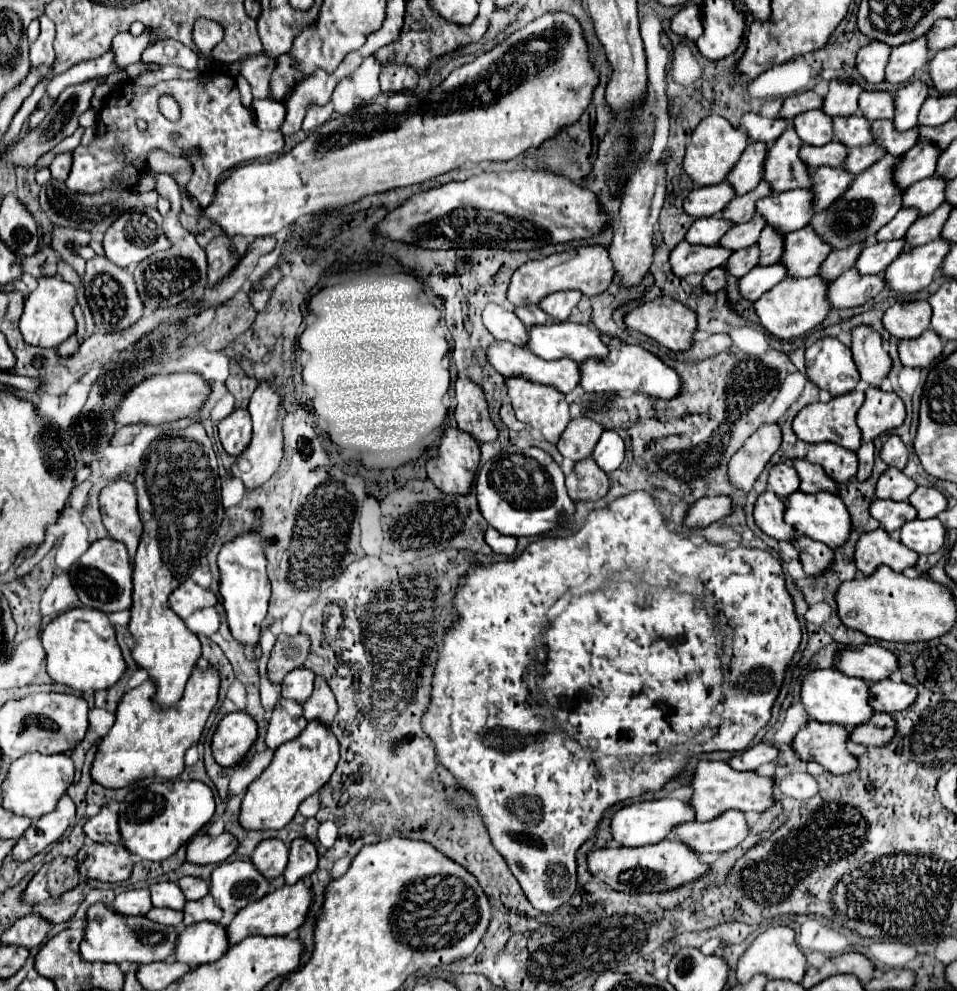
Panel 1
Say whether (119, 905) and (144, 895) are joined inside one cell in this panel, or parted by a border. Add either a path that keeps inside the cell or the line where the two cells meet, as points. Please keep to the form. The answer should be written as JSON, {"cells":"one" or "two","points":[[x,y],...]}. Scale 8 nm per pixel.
{"cells":"one","points":[[131,899]]}

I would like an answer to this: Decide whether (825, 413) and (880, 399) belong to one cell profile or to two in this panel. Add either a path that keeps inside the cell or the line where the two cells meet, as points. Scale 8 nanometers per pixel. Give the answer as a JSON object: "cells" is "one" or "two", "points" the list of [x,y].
{"cells":"two","points":[[863,442],[862,433],[857,423],[857,415],[858,410],[860,410],[862,404],[864,404],[865,392]]}

